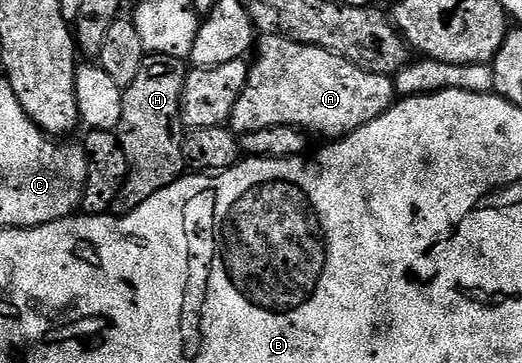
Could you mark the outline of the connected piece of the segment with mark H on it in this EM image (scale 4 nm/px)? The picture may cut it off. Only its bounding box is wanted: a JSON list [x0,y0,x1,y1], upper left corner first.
[112,54,187,216]

